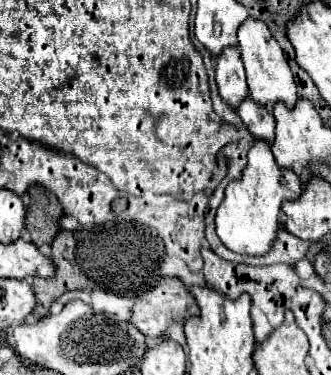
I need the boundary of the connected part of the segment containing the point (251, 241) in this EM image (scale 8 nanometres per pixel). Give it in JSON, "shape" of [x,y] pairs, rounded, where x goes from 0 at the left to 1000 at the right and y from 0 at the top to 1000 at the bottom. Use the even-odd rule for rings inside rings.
{"shape":[[[776,376],[752,397],[752,435],[734,451],[728,477],[698,483],[680,504],[680,531],[656,557],[650,600],[674,653],[722,680],[789,685],[819,669],[849,611],[849,552],[873,531],[897,531],[915,515],[909,483],[891,461],[855,461],[819,408],[813,381]]]}

